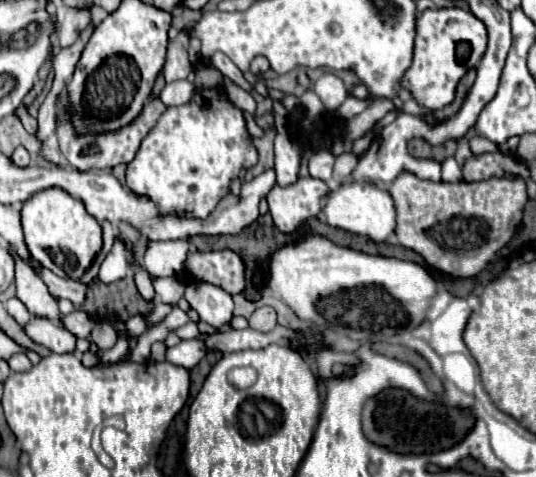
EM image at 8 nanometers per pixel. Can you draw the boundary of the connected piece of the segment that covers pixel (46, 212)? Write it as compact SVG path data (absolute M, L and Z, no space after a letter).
M49 187L29 197L21 209L21 225L33 259L63 279L83 277L103 247L101 223L87 213L81 199L71 197L61 187Z

